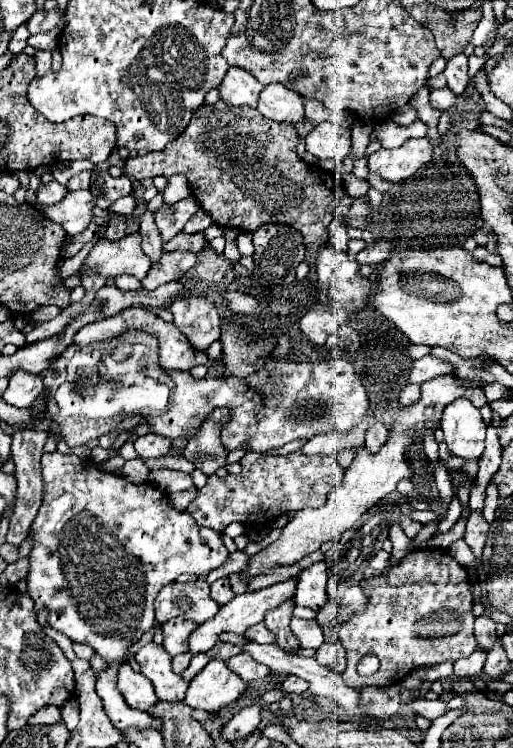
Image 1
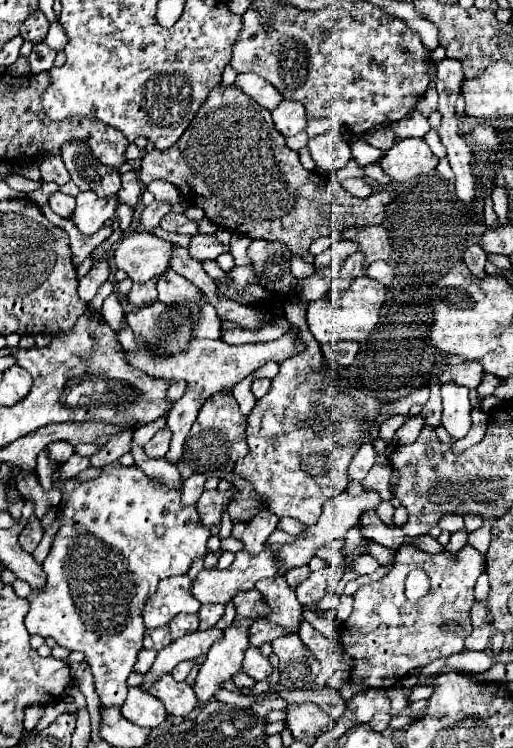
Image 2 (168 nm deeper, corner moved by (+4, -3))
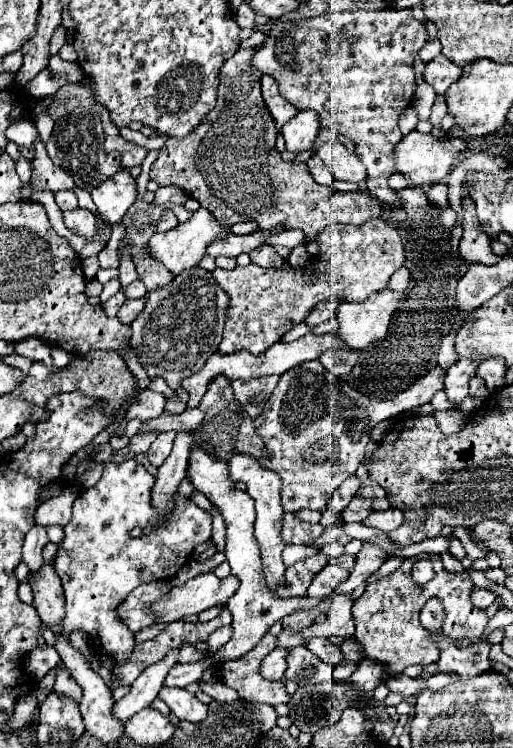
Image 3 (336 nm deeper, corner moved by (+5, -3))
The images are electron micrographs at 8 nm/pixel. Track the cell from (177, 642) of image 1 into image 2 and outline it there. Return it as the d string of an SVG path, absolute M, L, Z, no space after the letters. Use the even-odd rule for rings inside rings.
M181 613L181 615L171 619L169 627L171 627L171 637L173 639L179 639L179 637L191 633L191 631L197 631L197 627L199 627L199 613L193 613L193 615Z

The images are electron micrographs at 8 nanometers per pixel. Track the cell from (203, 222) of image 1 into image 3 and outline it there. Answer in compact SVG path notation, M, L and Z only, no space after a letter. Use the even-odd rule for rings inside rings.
M166 209L164 215L162 215L160 221L158 221L158 231L168 231L168 229L174 229L176 225L178 225L176 215L174 215L170 209Z

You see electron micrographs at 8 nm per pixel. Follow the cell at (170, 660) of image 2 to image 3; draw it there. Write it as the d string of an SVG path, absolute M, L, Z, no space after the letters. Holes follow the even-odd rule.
M180 649L176 651L170 651L164 659L160 659L160 663L154 663L152 667L148 667L134 683L132 683L132 689L126 697L122 697L120 701L116 701L114 705L114 715L120 719L120 721L128 721L132 715L136 715L140 709L148 707L158 691L162 689L164 685L164 679L168 675L168 671L178 663L178 655L180 655Z

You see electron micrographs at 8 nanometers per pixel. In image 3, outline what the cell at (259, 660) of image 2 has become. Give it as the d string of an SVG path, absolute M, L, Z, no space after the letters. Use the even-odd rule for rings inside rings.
M274 649L270 655L266 655L260 665L260 675L268 681L282 679L286 671L286 655L288 655L286 649Z

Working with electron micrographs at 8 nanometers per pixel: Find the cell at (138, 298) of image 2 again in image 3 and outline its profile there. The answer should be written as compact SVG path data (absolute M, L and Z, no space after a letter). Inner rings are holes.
M140 297L140 299L126 299L126 303L120 307L118 311L118 319L122 319L122 323L132 323L134 317L144 309L144 299L146 297Z

